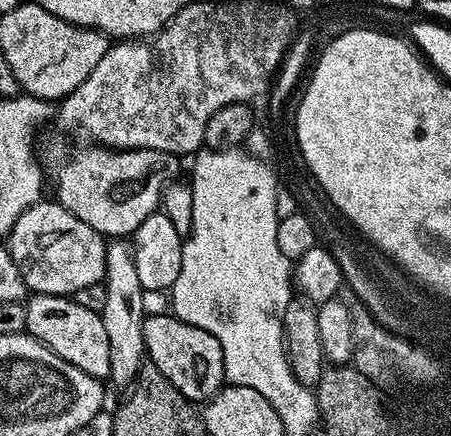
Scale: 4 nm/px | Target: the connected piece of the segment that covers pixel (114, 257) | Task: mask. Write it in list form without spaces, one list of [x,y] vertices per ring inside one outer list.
[[[118,238],[107,243],[104,283],[106,293],[100,315],[104,322],[104,331],[108,333],[108,346],[110,347],[108,380],[116,387],[125,389],[133,385],[134,378],[146,356],[146,343],[142,333],[144,315],[141,308],[141,294],[143,290],[140,286],[140,278],[136,275],[133,247],[125,239]]]

